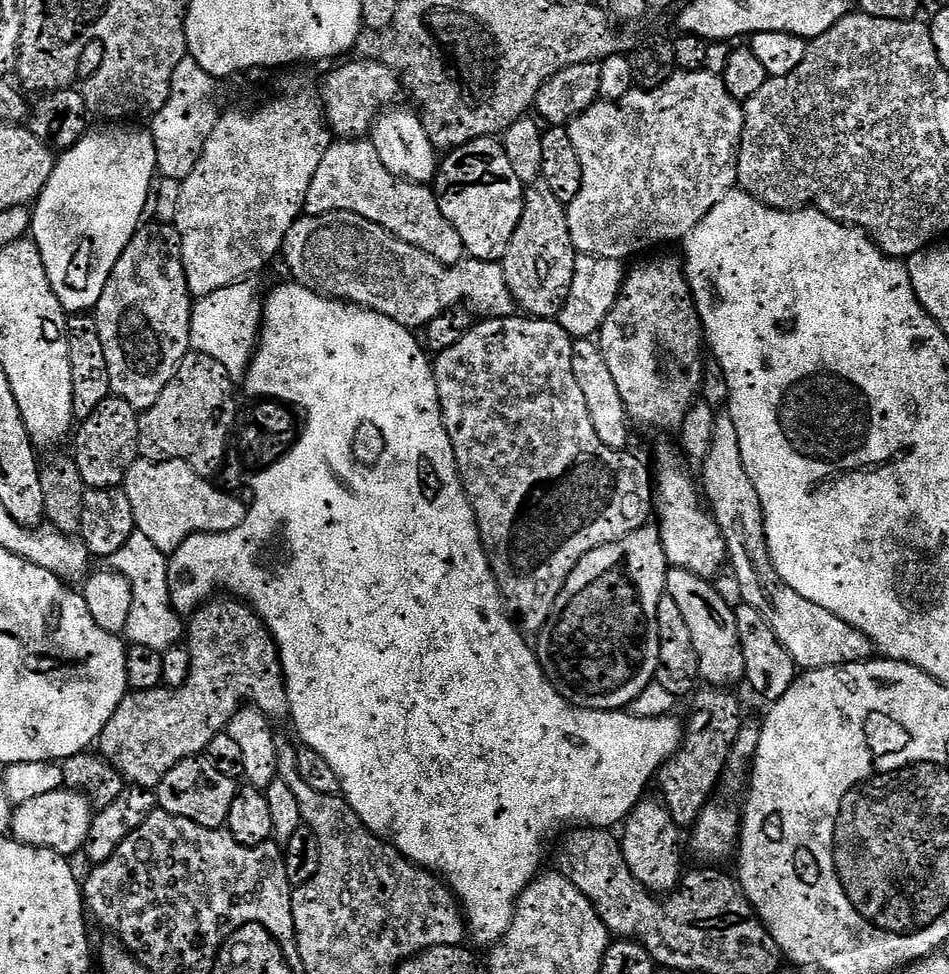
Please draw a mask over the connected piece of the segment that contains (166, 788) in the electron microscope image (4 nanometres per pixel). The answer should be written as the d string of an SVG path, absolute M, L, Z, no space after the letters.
M193 758L174 765L158 785L158 804L171 816L181 816L203 828L223 829L236 801L238 787L220 769L223 767L219 763L204 759Z

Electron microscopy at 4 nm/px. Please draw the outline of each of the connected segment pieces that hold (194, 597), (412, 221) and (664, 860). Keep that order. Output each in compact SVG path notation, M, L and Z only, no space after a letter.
M284 520L284 528L266 528L262 534L260 528L243 524L232 532L207 532L191 536L171 553L168 560L168 593L177 612L184 614L187 608L199 609L219 593L216 592L219 588L225 588L228 591L225 593L233 597L246 598L265 624L284 622L284 600L292 600L292 592L300 592L300 576L292 576L292 520Z
M344 138L333 143L328 149L322 166L308 191L307 211L314 216L325 217L333 212L353 212L354 214L382 226L390 234L397 236L402 242L417 248L418 251L430 254L439 264L449 266L459 264L465 259L464 243L458 230L442 214L437 193L431 187L423 184L414 184L411 180L403 180L400 176L390 174L378 158L378 150L367 139Z
M645 798L636 805L623 825L622 847L634 878L641 880L653 894L672 894L681 887L680 879L684 876L684 840L672 817L673 809L667 803L657 800Z

